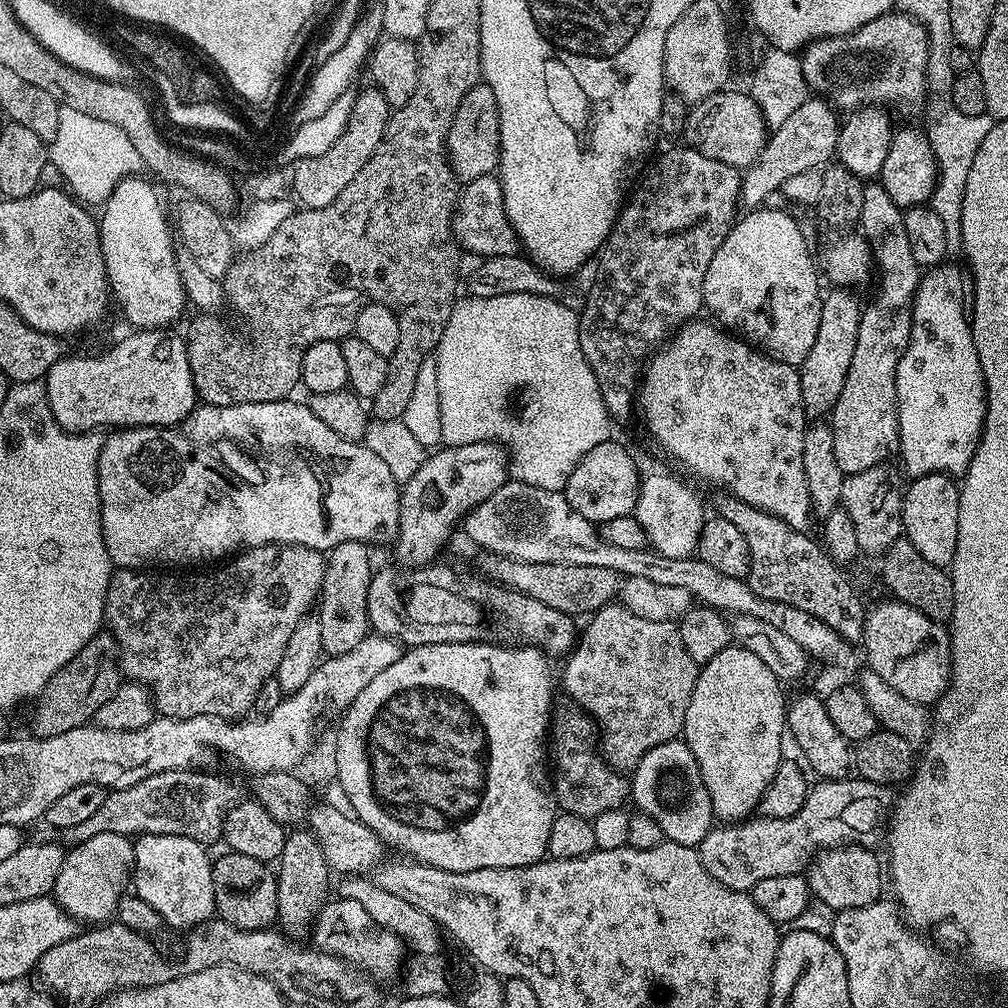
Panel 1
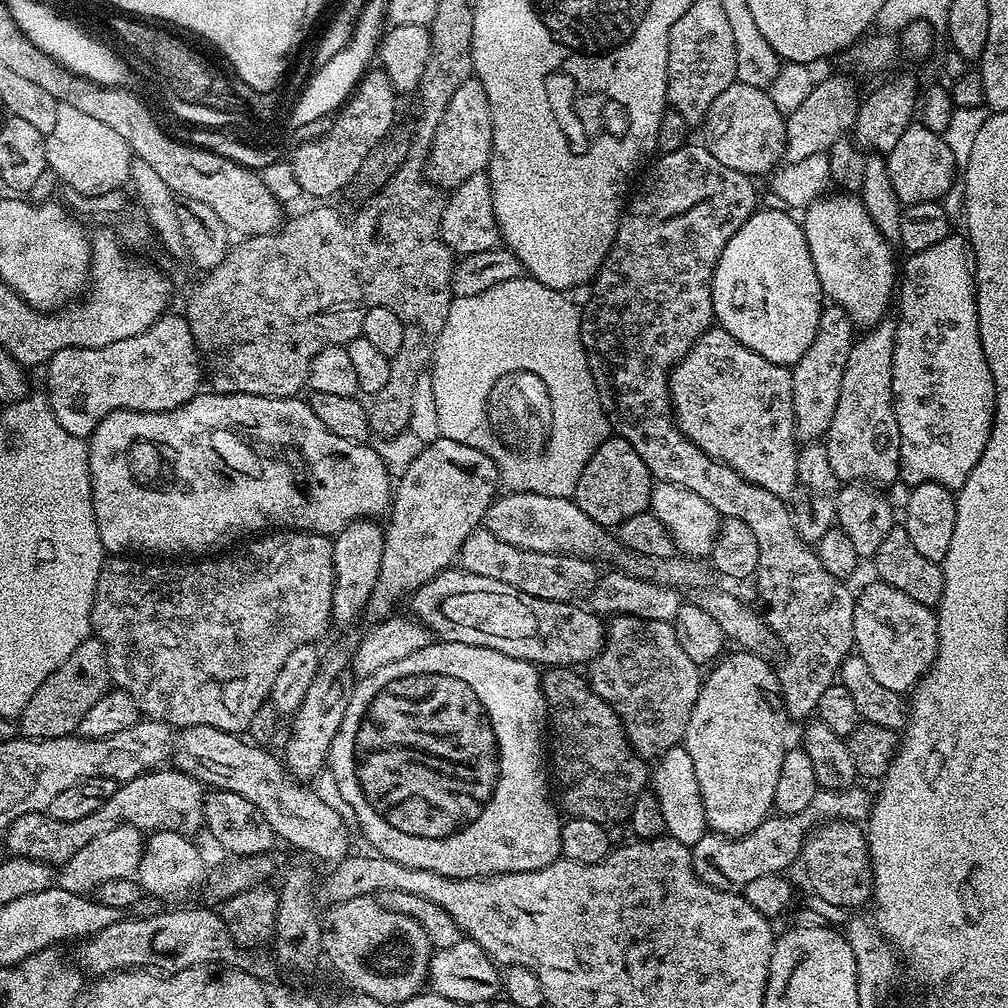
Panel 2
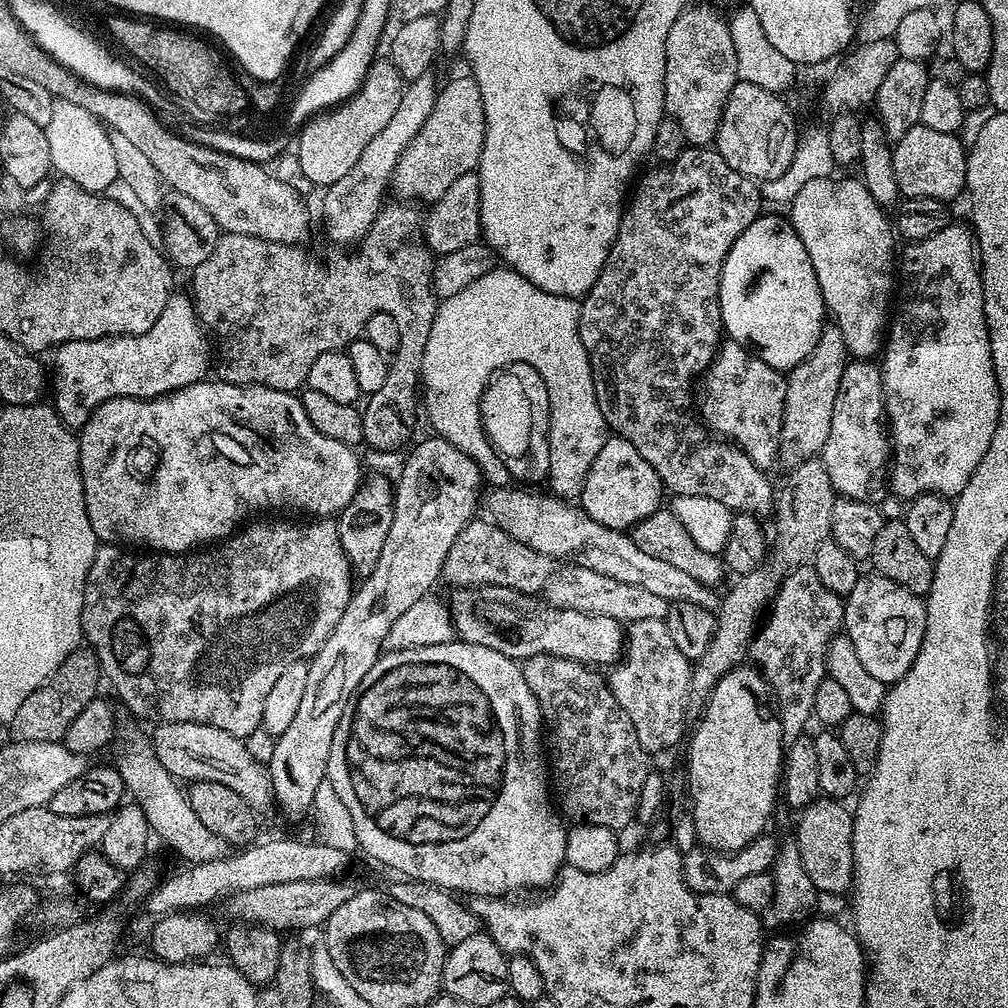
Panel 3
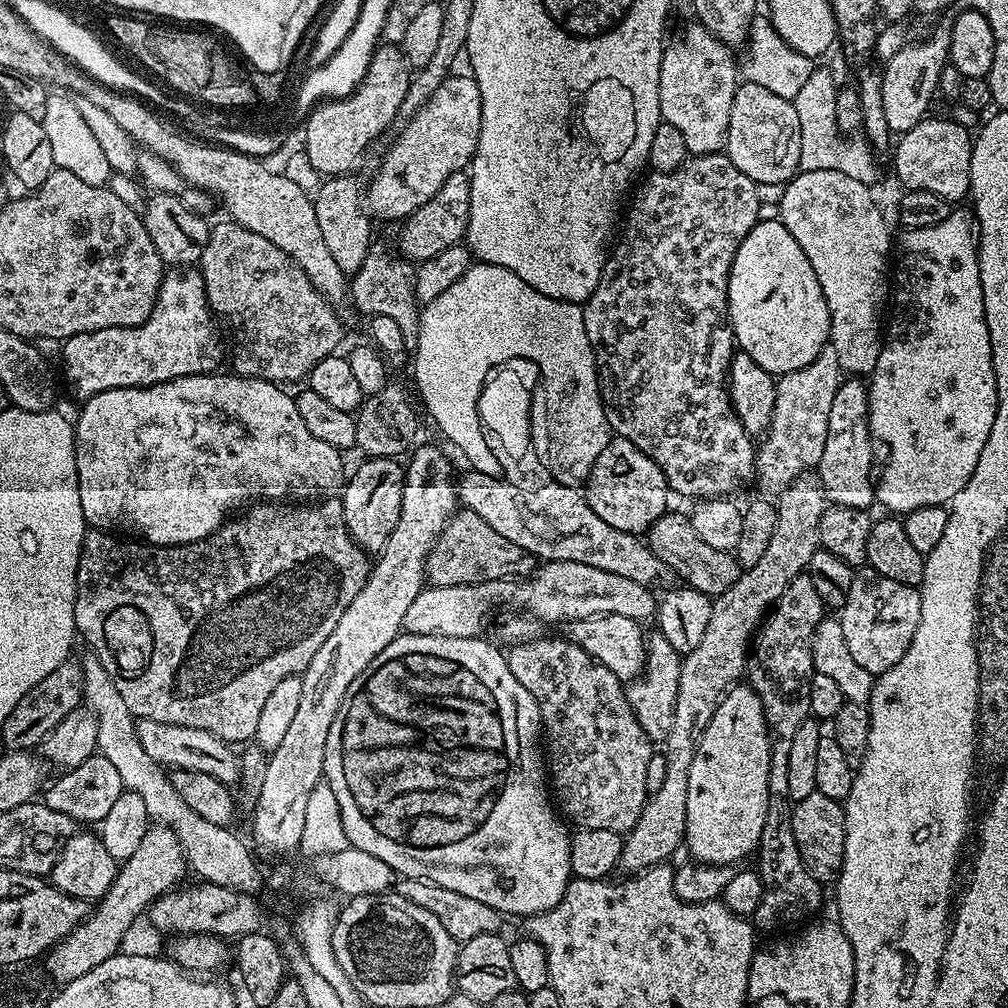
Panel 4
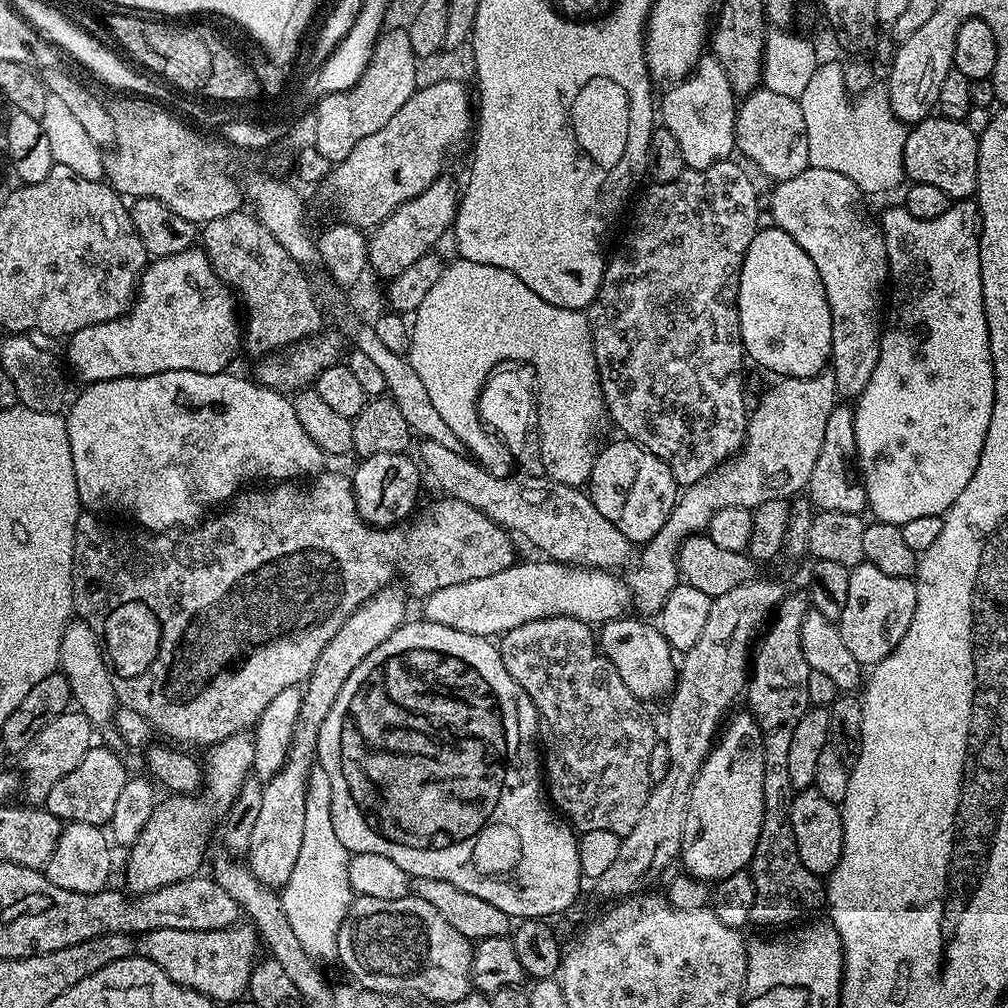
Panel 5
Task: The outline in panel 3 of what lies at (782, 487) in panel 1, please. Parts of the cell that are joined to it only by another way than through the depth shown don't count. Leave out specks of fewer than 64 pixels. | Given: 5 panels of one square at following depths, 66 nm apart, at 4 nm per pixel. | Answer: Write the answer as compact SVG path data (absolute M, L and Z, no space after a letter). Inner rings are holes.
M725 339L702 373L704 393L698 396L698 416L705 428L736 445L754 466L765 470L777 463L786 410L786 376L738 342Z

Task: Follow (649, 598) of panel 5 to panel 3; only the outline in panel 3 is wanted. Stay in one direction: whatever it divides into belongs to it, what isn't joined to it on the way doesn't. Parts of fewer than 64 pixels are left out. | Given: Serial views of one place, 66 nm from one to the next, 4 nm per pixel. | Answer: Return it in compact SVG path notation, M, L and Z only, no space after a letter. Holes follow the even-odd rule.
M828 322L818 338L818 346L814 346L814 350L787 373L779 459L785 460L788 466L813 459L826 446L826 434L830 434L830 418L834 414L834 397L838 395L838 382L842 382L842 370L849 359L846 342L842 342L842 330L838 330L835 323Z

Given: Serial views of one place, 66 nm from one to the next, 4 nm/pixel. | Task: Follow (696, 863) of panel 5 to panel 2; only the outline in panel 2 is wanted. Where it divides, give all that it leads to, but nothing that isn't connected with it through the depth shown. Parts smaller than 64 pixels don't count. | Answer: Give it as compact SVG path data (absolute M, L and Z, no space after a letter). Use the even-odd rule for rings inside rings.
M732 650L723 658L711 665L712 673L703 677L700 693L694 702L694 710L690 710L690 722L686 722L686 734L682 746L690 754L690 762L694 762L694 778L698 778L698 790L702 794L702 806L704 807L704 823L711 831L720 832L723 836L745 836L750 830L757 828L762 821L768 819L774 808L774 790L778 790L778 774L782 774L782 758L786 751L784 744L784 731L788 728L790 713L786 707L786 701L780 687L780 677L777 669L771 663L758 658L753 652Z

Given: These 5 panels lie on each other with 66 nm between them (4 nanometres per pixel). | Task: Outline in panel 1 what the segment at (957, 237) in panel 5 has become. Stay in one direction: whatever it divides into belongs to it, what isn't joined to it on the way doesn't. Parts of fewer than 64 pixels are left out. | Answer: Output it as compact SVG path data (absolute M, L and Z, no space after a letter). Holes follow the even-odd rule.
M941 262L929 267L921 275L920 284L916 287L916 293L912 299L912 325L910 326L910 342L906 350L900 355L898 370L896 371L896 409L898 410L898 422L900 423L900 443L898 445L898 456L904 459L904 468L909 472L909 477L915 478L945 472L953 478L963 477L965 470L970 466L974 454L978 450L980 435L984 429L984 419L988 409L988 395L984 389L984 375L982 374L982 362L978 362L978 350L974 346L972 337L972 321L969 309L966 307L966 280L960 277L960 272L949 262Z

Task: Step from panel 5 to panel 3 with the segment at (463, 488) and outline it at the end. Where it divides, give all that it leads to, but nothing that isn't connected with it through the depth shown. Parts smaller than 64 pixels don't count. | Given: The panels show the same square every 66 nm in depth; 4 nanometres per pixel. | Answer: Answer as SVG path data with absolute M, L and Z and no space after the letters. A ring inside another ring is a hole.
M493 487L492 493L483 497L482 508L489 512L487 515L491 523L497 524L518 542L553 558L580 556L579 563L583 567L598 570L598 574L606 574L610 578L618 578L618 582L626 582L630 586L643 586L645 590L658 594L658 598L673 604L694 602L696 606L711 612L719 609L722 596L716 588L707 588L683 570L661 562L658 558L650 558L650 554L634 546L627 531L607 528L594 522L594 518L584 513L583 508L555 494L539 496L536 492L523 492L520 488L512 487Z

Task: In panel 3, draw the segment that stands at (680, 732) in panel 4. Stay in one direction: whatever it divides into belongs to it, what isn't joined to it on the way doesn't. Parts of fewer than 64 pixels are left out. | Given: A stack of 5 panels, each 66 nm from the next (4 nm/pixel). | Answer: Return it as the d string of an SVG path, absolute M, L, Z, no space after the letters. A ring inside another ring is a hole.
M813 458L811 460L804 460L801 464L795 465L795 467L793 467L789 472L792 473L790 473L789 476L785 478L784 485L782 485L781 488L779 485L778 495L775 497L774 500L774 508L776 511L775 516L777 515L776 536L774 532L774 539L771 541L770 551L764 563L759 564L758 567L756 567L750 574L746 574L745 576L739 577L739 579L735 581L737 584L734 585L728 593L726 591L723 593L719 609L716 612L716 629L714 630L714 638L710 638L710 646L706 646L706 654L702 654L702 658L698 658L693 663L692 677L690 678L690 686L692 687L690 696L693 701L697 700L697 702L703 702L707 700L708 695L712 693L712 688L714 687L714 685L716 685L716 683L720 681L721 678L723 678L724 675L726 675L731 668L739 668L745 663L746 657L748 656L748 648L752 645L752 637L755 636L758 631L758 623L756 624L756 619L759 618L760 611L762 611L762 616L762 613L765 611L765 609L767 609L769 605L771 605L773 598L775 598L776 596L776 592L780 589L780 583L784 580L785 576L787 576L788 573L792 571L792 569L807 565L809 561L811 561L812 556L818 550L818 546L822 546L822 542L824 540L829 539L832 530L832 527L830 526L830 514L832 513L832 507L834 506L834 502L838 497L836 491L832 488L832 483L830 482L830 474L826 474L826 466L818 458Z

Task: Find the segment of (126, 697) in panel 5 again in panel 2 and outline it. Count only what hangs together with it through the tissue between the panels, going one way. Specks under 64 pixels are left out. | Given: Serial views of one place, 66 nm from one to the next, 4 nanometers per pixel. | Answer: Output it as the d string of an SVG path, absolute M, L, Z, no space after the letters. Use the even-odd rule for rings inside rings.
M483 526L466 538L460 548L458 564L465 572L495 578L498 582L506 582L506 586L514 586L514 590L522 590L522 594L534 594L534 598L547 600L579 601L579 596L587 597L591 593L598 579L598 571L591 559L559 552L522 550L510 546L510 542L502 542L502 538ZM276 530L244 543L236 546L241 548L233 547L228 550L233 552L225 551L220 554L225 556L220 556L217 560L204 558L199 562L184 562L188 564L176 564L180 562L143 564L140 561L143 559L133 558L128 554L112 554L105 559L102 570L98 574L98 586L92 603L92 632L95 639L100 640L106 650L106 662L108 673L112 676L112 684L119 691L130 694L147 719L160 720L176 730L190 726L210 726L235 734L243 733L251 718L254 717L254 712L270 700L274 678L278 678L278 670L282 670L286 658L290 658L290 654L298 646L319 641L319 636L330 628L334 570L332 569L332 540L329 537L318 536L315 532Z

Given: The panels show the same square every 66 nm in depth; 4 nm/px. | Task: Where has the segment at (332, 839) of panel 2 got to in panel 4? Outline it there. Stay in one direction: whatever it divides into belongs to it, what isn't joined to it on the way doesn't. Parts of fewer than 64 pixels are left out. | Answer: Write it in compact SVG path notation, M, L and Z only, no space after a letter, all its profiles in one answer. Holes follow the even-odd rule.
M137 719L136 733L146 754L150 754L154 762L163 764L165 769L210 773L212 777L229 786L235 785L241 779L241 759L237 751L234 752L227 741L218 739L209 731L198 730L194 726L170 726L166 722Z

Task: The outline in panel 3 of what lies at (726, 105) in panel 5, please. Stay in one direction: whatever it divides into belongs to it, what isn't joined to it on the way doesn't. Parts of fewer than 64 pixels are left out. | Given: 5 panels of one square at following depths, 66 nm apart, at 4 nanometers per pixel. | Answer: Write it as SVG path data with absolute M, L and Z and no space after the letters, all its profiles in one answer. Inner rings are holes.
M695 4L685 8L683 14L676 19L674 26L670 26L666 34L664 111L667 119L678 122L678 126L682 126L682 134L686 134L689 145L708 146L715 141L716 131L724 113L724 104L730 98L730 90L734 90L736 85L738 63L729 21L706 5Z

